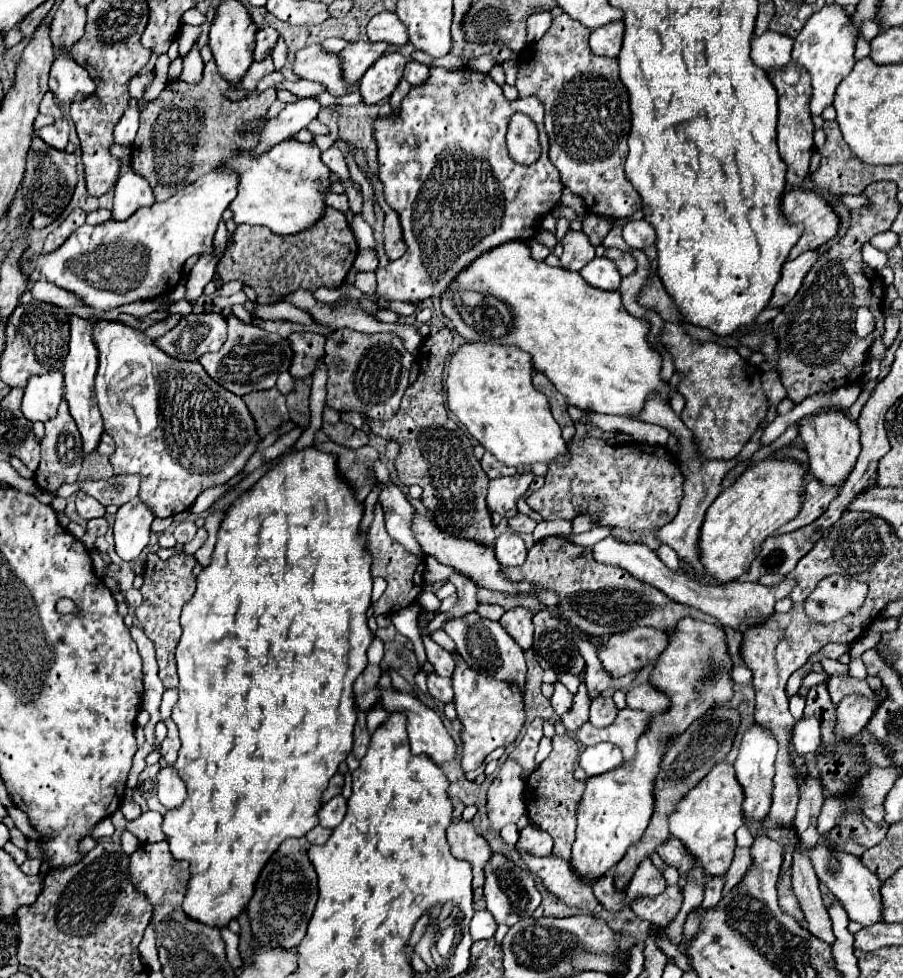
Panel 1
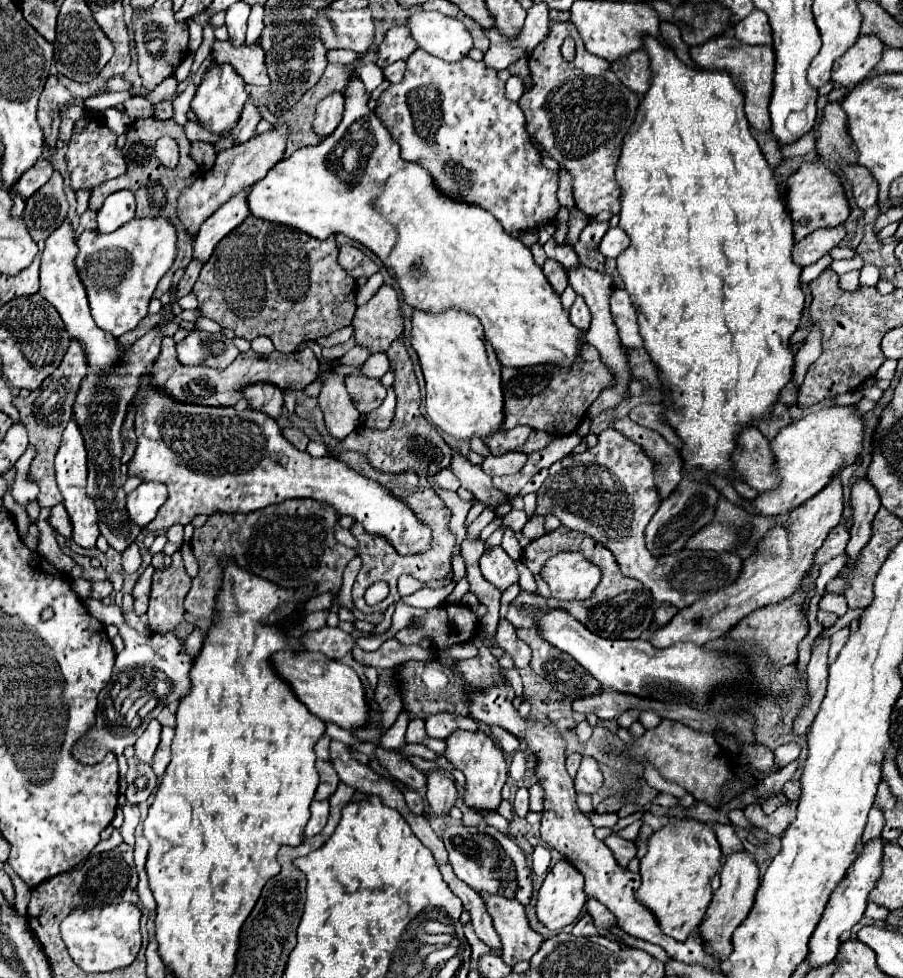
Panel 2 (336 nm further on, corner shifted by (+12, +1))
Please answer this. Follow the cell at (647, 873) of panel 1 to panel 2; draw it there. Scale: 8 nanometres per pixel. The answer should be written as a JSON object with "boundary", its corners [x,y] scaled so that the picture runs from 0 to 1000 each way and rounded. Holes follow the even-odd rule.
{"boundary":[[[674,853],[668,861],[674,865],[674,869],[679,871],[683,883],[690,885],[690,888],[694,888],[697,879],[703,877],[703,873],[705,873],[703,863],[701,863],[701,861],[694,861],[694,859],[690,859],[690,857],[685,857],[683,853]]]}

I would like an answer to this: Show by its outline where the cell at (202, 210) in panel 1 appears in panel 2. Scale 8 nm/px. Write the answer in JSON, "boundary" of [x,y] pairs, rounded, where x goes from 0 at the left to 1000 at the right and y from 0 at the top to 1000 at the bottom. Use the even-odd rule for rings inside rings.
{"boundary":[[[147,223],[123,239],[107,235],[94,235],[90,239],[83,270],[96,294],[101,323],[112,337],[132,346],[152,335],[163,323],[163,313],[174,288],[194,266],[194,247],[194,231],[181,223]]]}

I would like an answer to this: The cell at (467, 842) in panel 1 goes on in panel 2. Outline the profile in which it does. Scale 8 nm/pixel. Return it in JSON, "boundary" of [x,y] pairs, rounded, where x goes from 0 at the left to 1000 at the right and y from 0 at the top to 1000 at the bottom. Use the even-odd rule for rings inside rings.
{"boundary":[[[477,787],[473,791],[473,820],[480,826],[482,832],[497,832],[497,828],[504,824],[506,818],[506,806],[499,793]]]}

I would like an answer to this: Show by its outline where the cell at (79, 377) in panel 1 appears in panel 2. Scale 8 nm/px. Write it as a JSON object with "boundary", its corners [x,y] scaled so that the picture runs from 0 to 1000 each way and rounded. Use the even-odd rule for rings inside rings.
{"boundary":[[[79,429],[70,442],[70,450],[65,456],[65,462],[61,466],[61,483],[63,483],[63,497],[70,505],[70,515],[74,519],[74,526],[79,530],[81,538],[81,554],[90,560],[105,560],[110,542],[107,542],[107,519],[103,519],[103,511],[94,507],[94,491],[96,491],[96,462],[94,454],[90,450],[90,440],[85,438],[85,431]]]}

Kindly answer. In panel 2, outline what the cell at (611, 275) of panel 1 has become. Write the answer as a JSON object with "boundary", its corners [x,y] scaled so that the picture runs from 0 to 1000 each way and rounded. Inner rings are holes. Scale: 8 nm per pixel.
{"boundary":[[[643,303],[637,305],[635,313],[632,313],[632,319],[630,319],[630,327],[637,335],[643,335],[643,339],[648,339],[654,331],[654,319],[652,315],[648,313],[648,307],[643,307]]]}

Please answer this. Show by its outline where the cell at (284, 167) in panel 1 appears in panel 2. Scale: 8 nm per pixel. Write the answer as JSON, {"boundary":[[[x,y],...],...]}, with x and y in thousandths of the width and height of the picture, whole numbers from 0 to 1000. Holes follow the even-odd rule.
{"boundary":[[[386,80],[380,98],[380,123],[367,139],[351,149],[331,151],[318,164],[307,166],[291,184],[280,188],[274,204],[278,219],[298,227],[320,229],[351,245],[360,245],[367,239],[382,239],[395,245],[420,262],[442,290],[446,309],[455,315],[488,319],[504,313],[526,321],[557,374],[579,376],[604,370],[621,374],[635,372],[646,339],[630,331],[630,319],[623,319],[621,305],[608,294],[601,276],[590,268],[588,256],[577,245],[561,239],[539,215],[493,200],[480,188],[471,172],[449,166],[442,160],[442,147],[406,108],[409,96],[398,80]]]}

